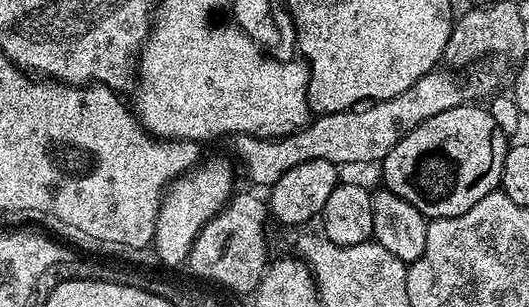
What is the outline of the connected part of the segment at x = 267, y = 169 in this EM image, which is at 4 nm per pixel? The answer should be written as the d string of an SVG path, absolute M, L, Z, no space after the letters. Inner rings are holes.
M448 68L434 69L426 76L414 80L406 92L398 92L398 96L351 110L313 117L307 126L284 138L255 138L237 134L234 138L236 154L249 180L263 188L272 187L275 182L282 180L285 172L290 172L290 168L306 164L306 160L330 160L337 168L360 166L363 162L383 163L390 148L394 148L402 136L414 132L418 124L430 120L430 116L438 116L438 112L446 112L455 106L465 105L469 100L479 99L476 97L492 86L492 78L488 74L460 83L451 73L455 74Z

